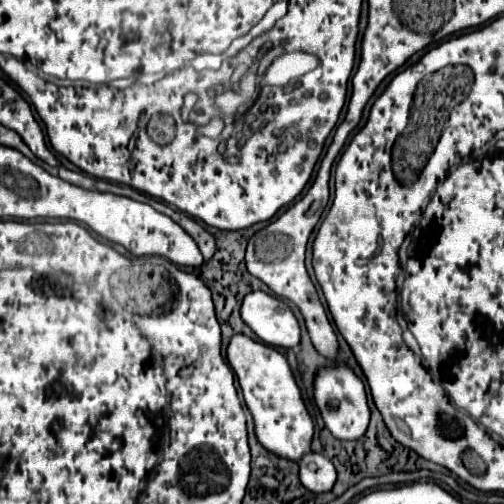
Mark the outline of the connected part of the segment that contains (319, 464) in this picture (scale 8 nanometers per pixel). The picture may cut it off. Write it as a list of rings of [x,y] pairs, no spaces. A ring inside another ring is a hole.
[[[308,451],[298,461],[300,465],[300,481],[312,493],[326,493],[332,489],[336,481],[336,469],[330,459],[322,453]]]

